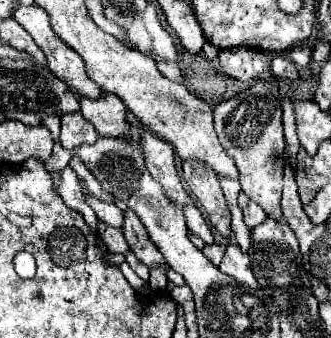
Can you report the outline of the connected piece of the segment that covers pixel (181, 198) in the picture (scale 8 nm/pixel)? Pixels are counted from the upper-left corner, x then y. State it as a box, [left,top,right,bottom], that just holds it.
[140,130,194,204]

